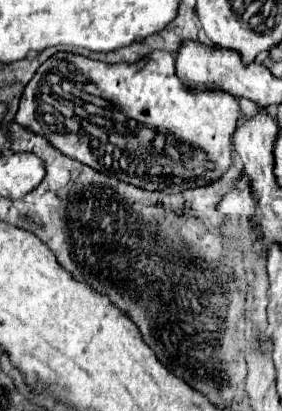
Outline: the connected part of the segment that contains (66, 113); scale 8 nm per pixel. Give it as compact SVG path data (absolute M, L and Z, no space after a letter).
M74 53L50 57L26 85L16 121L46 137L64 155L140 189L180 193L216 183L228 171L230 141L242 117L240 105L232 95L194 91L184 83L174 83L170 87L170 115L158 119L158 127L138 123L138 135L126 137L102 123L106 99L86 83L90 71L102 71L102 61L90 63L88 57Z

